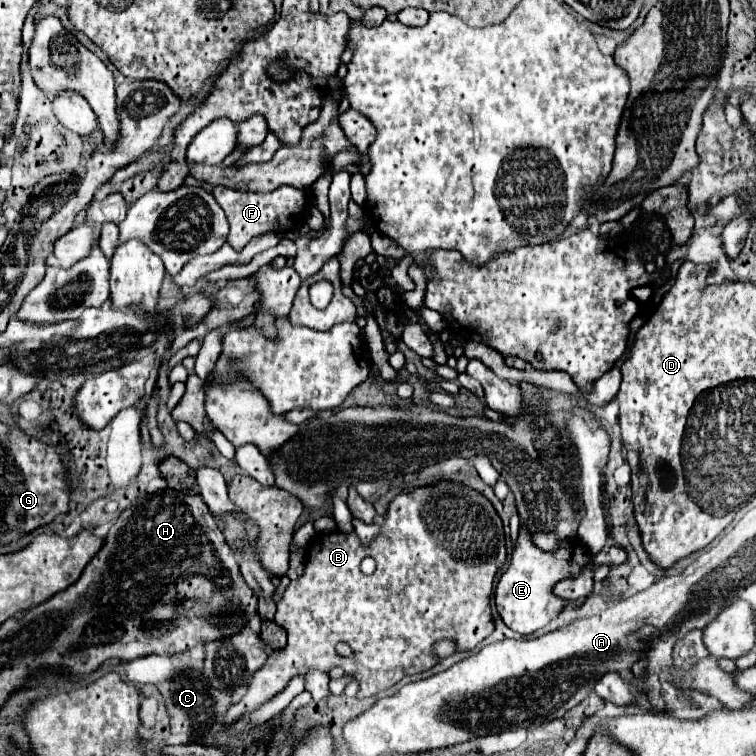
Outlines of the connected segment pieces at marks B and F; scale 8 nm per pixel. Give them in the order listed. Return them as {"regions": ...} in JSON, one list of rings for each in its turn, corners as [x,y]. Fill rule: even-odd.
{"regions":[[[[448,480],[394,496],[388,504],[382,530],[370,544],[362,544],[356,532],[332,532],[316,538],[308,546],[304,574],[288,584],[274,616],[274,622],[286,630],[288,642],[282,650],[270,652],[266,664],[254,674],[248,694],[228,710],[228,720],[238,720],[250,708],[264,704],[284,690],[290,678],[310,668],[328,672],[330,668],[340,666],[346,674],[354,674],[354,678],[360,682],[356,698],[362,700],[392,688],[404,676],[420,674],[436,666],[440,660],[436,654],[432,654],[432,646],[440,640],[456,642],[456,650],[460,652],[472,650],[494,632],[490,594],[494,576],[504,566],[504,562],[504,528],[490,500],[464,484]],[[366,556],[376,560],[376,572],[372,576],[364,576],[360,572],[360,562]],[[340,640],[350,644],[352,658],[340,658],[336,654],[334,648]]],[[[280,186],[280,188],[264,194],[240,192],[240,190],[232,190],[232,188],[214,188],[214,198],[230,222],[228,244],[234,250],[242,250],[252,238],[262,236],[266,232],[286,234],[288,230],[298,230],[298,226],[302,226],[304,214],[306,214],[306,194],[292,186]]]]}

